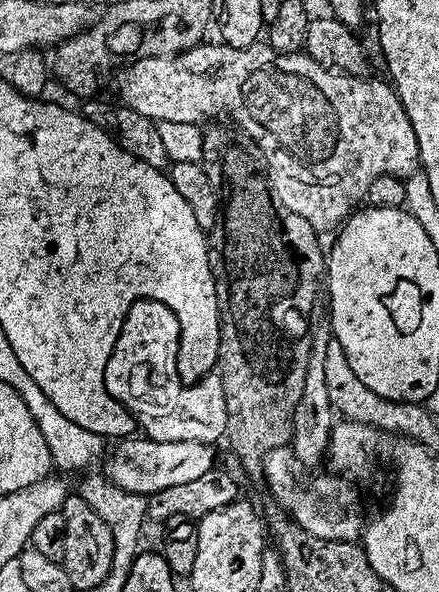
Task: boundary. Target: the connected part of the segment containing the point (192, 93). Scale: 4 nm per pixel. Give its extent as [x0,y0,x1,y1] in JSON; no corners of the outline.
[119,42,420,234]

